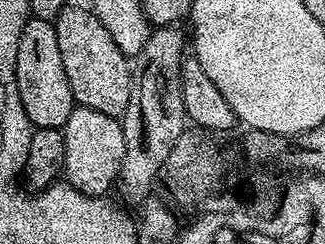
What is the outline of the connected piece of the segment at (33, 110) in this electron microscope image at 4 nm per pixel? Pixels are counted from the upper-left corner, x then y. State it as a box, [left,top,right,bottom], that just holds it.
[16,18,74,129]

